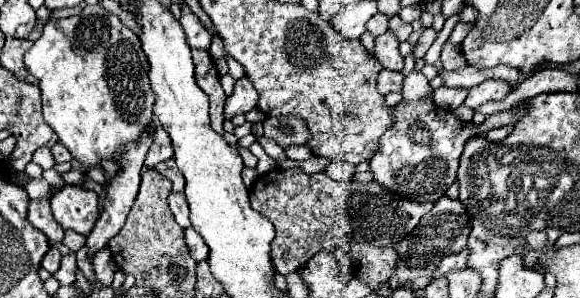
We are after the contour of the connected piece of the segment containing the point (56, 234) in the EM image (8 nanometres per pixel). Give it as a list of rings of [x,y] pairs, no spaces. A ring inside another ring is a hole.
[[[32,200],[30,202],[30,210],[28,210],[28,220],[40,228],[44,234],[48,234],[48,240],[52,246],[58,246],[64,240],[64,230],[60,228],[60,224],[52,218],[52,211],[48,206],[48,200]]]

